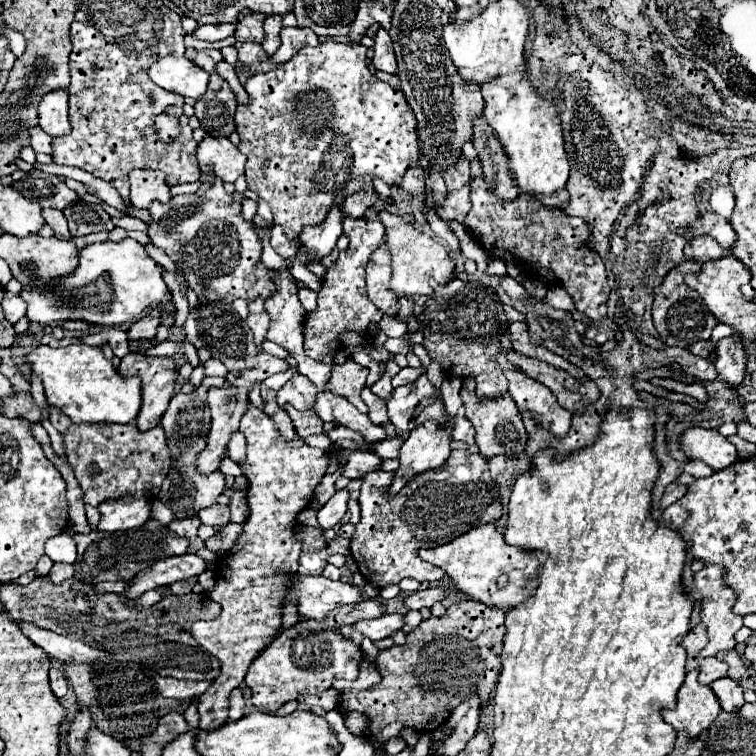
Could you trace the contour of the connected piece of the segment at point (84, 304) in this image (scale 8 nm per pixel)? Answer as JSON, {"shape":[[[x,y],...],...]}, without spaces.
{"shape":[[[131,237],[119,243],[103,241],[87,245],[79,251],[79,267],[73,275],[51,283],[47,293],[39,291],[37,285],[23,287],[21,297],[27,303],[29,321],[43,325],[59,319],[83,319],[93,325],[121,325],[149,313],[151,309],[167,313],[167,305],[173,301],[173,295],[163,281],[163,267]]]}

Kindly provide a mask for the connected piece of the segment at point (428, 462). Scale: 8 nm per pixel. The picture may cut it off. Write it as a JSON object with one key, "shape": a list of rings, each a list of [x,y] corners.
{"shape":[[[427,421],[425,425],[417,425],[411,429],[409,437],[399,449],[399,467],[395,471],[393,483],[389,485],[389,493],[399,493],[405,483],[421,471],[437,469],[445,463],[447,455],[451,453],[451,431],[449,427],[441,429],[437,423]]]}

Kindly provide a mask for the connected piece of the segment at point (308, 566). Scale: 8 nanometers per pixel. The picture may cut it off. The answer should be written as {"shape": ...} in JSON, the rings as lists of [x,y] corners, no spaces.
{"shape":[[[300,527],[294,533],[294,538],[303,543],[303,551],[299,557],[299,573],[301,575],[321,575],[327,565],[327,557],[333,553],[349,555],[349,541],[337,537],[327,541],[320,529],[315,527]]]}

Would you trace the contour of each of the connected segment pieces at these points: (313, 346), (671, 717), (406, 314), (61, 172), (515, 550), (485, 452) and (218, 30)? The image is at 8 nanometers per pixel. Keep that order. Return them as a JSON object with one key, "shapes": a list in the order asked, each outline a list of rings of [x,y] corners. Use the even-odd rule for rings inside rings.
{"shapes":[[[[345,219],[343,233],[349,237],[349,247],[339,253],[337,263],[333,269],[327,271],[323,289],[319,293],[319,307],[315,313],[309,313],[303,327],[305,337],[305,353],[313,359],[319,359],[327,353],[329,341],[337,339],[337,333],[343,329],[351,329],[357,333],[367,333],[369,323],[377,323],[383,313],[367,299],[365,293],[365,265],[371,253],[383,243],[383,225],[379,221],[365,221],[365,219]]],[[[697,669],[689,671],[685,675],[685,683],[681,685],[679,693],[677,693],[677,701],[679,705],[675,709],[663,709],[661,715],[665,719],[665,723],[669,723],[675,731],[685,731],[689,739],[697,739],[705,729],[709,729],[709,725],[715,721],[715,717],[721,713],[721,705],[719,699],[715,697],[715,693],[707,687],[707,685],[699,685],[697,683]]],[[[401,297],[401,299],[399,299],[397,319],[403,321],[403,323],[407,323],[409,333],[415,333],[415,331],[417,331],[417,321],[415,321],[415,317],[413,317],[413,299],[409,299],[409,297]]],[[[53,163],[53,165],[41,165],[39,169],[45,171],[45,173],[53,173],[53,175],[59,175],[59,177],[71,177],[75,181],[81,181],[87,189],[93,191],[95,197],[99,197],[107,205],[115,205],[117,209],[125,211],[125,205],[121,203],[123,199],[119,197],[119,193],[115,193],[115,189],[111,189],[111,185],[107,185],[105,181],[93,177],[87,171],[81,171],[81,169],[75,169],[75,167],[63,167],[63,165],[57,165],[57,163]]],[[[495,525],[475,527],[463,533],[463,537],[435,549],[419,549],[419,555],[447,573],[449,587],[453,591],[499,609],[511,609],[521,603],[523,581],[535,579],[539,565],[547,559],[543,551],[525,551],[521,547],[507,545]]],[[[467,377],[467,381],[463,381],[461,399],[463,399],[463,407],[465,407],[465,417],[475,427],[475,443],[479,447],[479,453],[485,459],[491,459],[495,455],[503,455],[507,459],[517,459],[517,455],[523,453],[523,449],[525,449],[525,437],[521,437],[523,419],[521,419],[521,415],[519,415],[519,411],[515,407],[515,401],[509,395],[499,399],[499,401],[479,399],[475,395],[473,377]]],[[[227,23],[227,25],[199,25],[195,29],[193,37],[213,43],[213,41],[221,41],[221,39],[233,35],[233,31],[235,31],[235,25],[231,25],[231,23]]]]}

